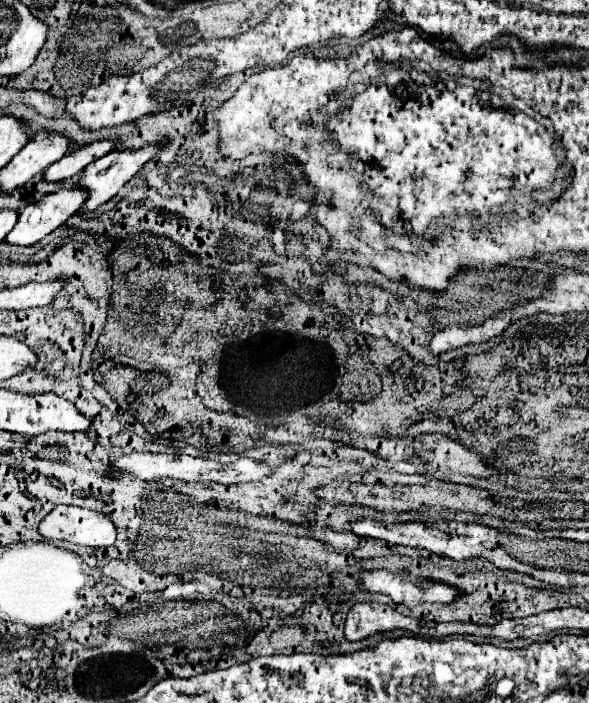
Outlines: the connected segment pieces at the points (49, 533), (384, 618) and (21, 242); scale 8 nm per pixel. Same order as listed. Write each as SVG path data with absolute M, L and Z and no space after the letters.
M63 504L45 516L39 532L47 540L67 540L91 548L113 546L113 540L117 540L117 528L113 528L109 514Z
M355 604L345 622L345 636L349 642L359 642L375 634L407 630L413 634L421 632L421 622L415 618L407 618L397 610L391 610L387 604Z
M77 186L61 188L55 194L45 194L41 200L27 204L19 212L17 226L5 240L17 246L31 246L71 218L83 202L85 192L77 192Z

